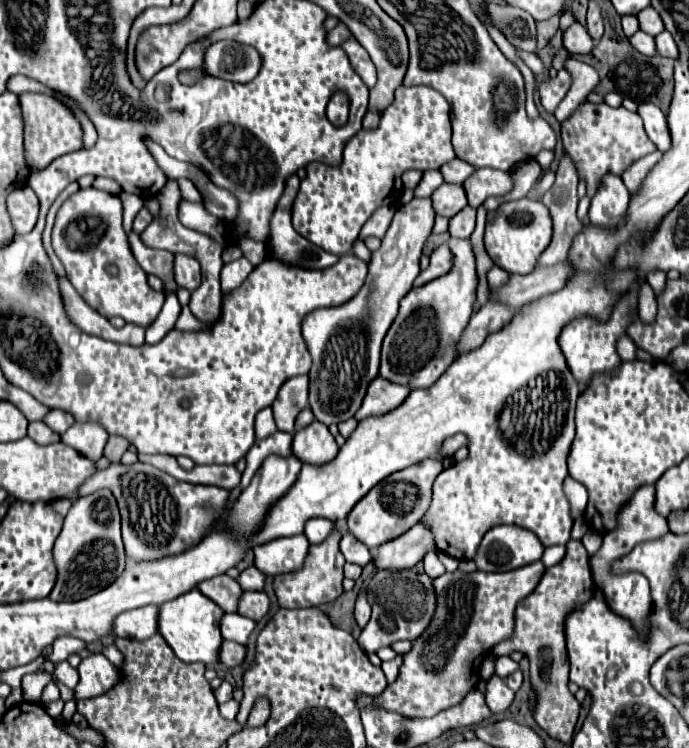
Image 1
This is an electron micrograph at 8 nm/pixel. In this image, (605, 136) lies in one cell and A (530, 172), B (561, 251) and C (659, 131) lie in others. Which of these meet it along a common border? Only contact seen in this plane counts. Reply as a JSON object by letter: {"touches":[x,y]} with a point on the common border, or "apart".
{"A":"apart","B":{"touches":[573,165]},"C":{"touches":[644,130]}}

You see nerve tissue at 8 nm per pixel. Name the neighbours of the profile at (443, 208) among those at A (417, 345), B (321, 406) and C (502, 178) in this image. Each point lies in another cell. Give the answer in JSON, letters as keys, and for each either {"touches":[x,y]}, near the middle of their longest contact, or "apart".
{"A":"apart","B":{"touches":[432,206]},"C":{"touches":[465,194]}}

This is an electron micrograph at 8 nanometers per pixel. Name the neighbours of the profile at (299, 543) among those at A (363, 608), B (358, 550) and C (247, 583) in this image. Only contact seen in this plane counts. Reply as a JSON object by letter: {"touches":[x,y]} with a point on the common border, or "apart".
{"A":"apart","B":"apart","C":{"touches":[260,569]}}

